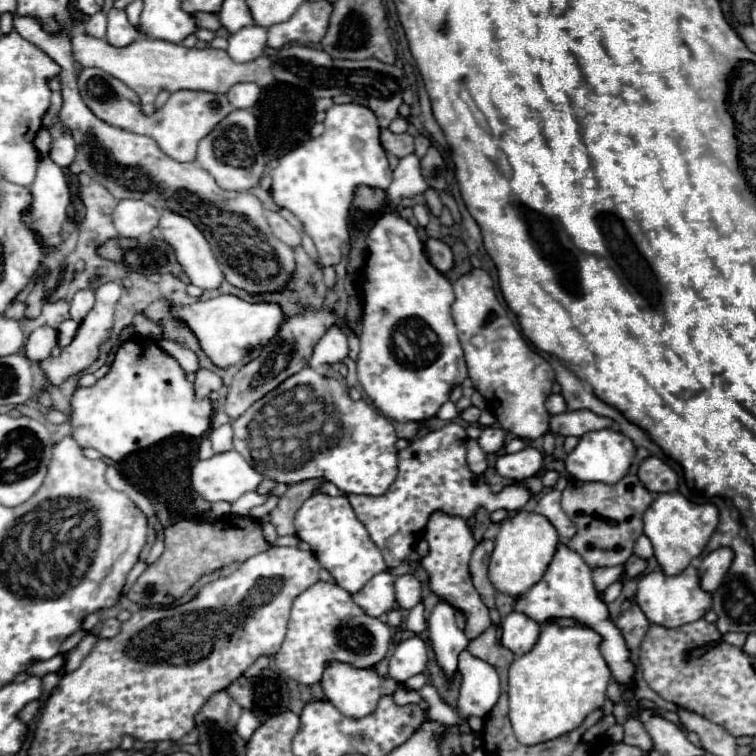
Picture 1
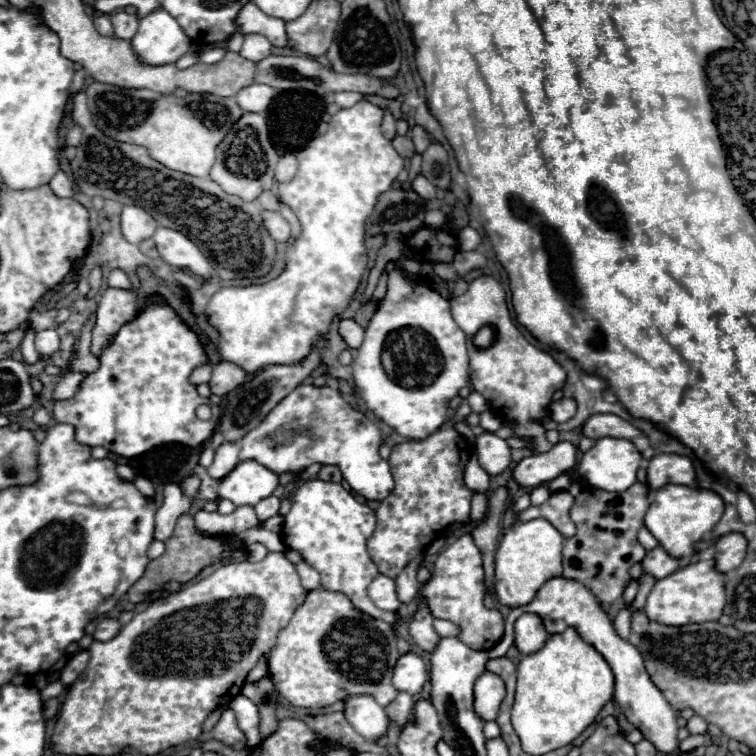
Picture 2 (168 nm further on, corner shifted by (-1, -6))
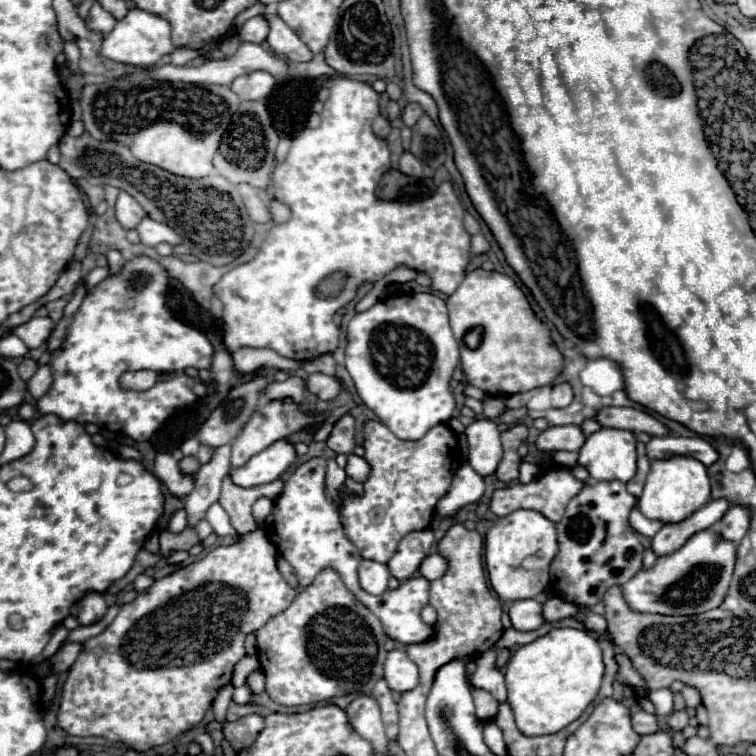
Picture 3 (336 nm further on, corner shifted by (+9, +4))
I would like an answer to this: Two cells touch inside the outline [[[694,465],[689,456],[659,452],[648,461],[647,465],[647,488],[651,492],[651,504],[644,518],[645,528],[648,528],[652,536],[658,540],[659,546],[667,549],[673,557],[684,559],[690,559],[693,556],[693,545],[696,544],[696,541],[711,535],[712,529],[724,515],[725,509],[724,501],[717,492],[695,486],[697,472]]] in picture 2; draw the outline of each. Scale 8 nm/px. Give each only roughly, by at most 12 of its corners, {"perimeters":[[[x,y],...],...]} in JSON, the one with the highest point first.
{"perimeters":[[[657,452],[647,465],[650,492],[666,484],[695,487],[689,456]],[[666,484],[651,492],[645,528],[690,559],[724,515],[717,492]]]}

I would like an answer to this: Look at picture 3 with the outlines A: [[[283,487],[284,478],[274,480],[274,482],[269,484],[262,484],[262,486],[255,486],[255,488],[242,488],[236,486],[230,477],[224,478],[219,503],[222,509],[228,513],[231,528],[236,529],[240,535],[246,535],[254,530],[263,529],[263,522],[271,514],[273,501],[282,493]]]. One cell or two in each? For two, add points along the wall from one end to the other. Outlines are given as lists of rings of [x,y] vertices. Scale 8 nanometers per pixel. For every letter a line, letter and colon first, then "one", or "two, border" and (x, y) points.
A: two, border (272, 501), (269, 497), (261, 495), (251, 505), (252, 516), (262, 522)

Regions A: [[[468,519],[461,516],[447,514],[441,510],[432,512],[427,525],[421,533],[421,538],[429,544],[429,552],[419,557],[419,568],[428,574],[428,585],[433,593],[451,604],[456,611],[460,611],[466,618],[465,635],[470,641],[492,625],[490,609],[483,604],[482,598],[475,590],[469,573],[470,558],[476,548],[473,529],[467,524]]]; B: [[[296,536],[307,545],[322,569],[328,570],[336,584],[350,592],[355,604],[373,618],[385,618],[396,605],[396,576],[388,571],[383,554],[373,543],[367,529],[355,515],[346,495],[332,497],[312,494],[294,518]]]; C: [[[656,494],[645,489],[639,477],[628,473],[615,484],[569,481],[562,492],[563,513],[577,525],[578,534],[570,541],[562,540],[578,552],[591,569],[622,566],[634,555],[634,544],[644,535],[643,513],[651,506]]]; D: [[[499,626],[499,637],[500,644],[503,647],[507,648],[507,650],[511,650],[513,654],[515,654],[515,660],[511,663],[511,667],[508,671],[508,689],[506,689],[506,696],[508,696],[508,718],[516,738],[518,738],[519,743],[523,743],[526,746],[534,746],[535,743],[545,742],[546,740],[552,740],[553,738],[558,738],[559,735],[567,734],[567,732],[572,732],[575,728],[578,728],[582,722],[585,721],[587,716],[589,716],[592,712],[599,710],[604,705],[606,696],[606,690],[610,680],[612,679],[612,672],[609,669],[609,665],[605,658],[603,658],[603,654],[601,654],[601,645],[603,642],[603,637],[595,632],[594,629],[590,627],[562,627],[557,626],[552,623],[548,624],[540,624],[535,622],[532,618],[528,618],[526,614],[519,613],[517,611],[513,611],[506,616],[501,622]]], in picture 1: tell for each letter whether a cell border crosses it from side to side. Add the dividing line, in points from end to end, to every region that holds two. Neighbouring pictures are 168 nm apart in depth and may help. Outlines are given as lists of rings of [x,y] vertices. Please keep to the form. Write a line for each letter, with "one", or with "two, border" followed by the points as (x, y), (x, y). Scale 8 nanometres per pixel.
A: one
B: two, border (387, 570), (376, 573), (358, 590), (350, 593)
C: one
D: two, border (541, 624), (538, 638), (532, 647), (516, 657)

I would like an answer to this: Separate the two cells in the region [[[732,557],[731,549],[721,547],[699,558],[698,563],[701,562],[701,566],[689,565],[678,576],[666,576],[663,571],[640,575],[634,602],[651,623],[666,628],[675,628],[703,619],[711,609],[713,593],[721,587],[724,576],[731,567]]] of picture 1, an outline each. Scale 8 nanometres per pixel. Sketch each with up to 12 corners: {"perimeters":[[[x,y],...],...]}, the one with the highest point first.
{"perimeters":[[[719,548],[699,558],[700,586],[712,594],[731,567],[731,549]],[[698,569],[640,575],[634,602],[666,628],[703,619]]]}

